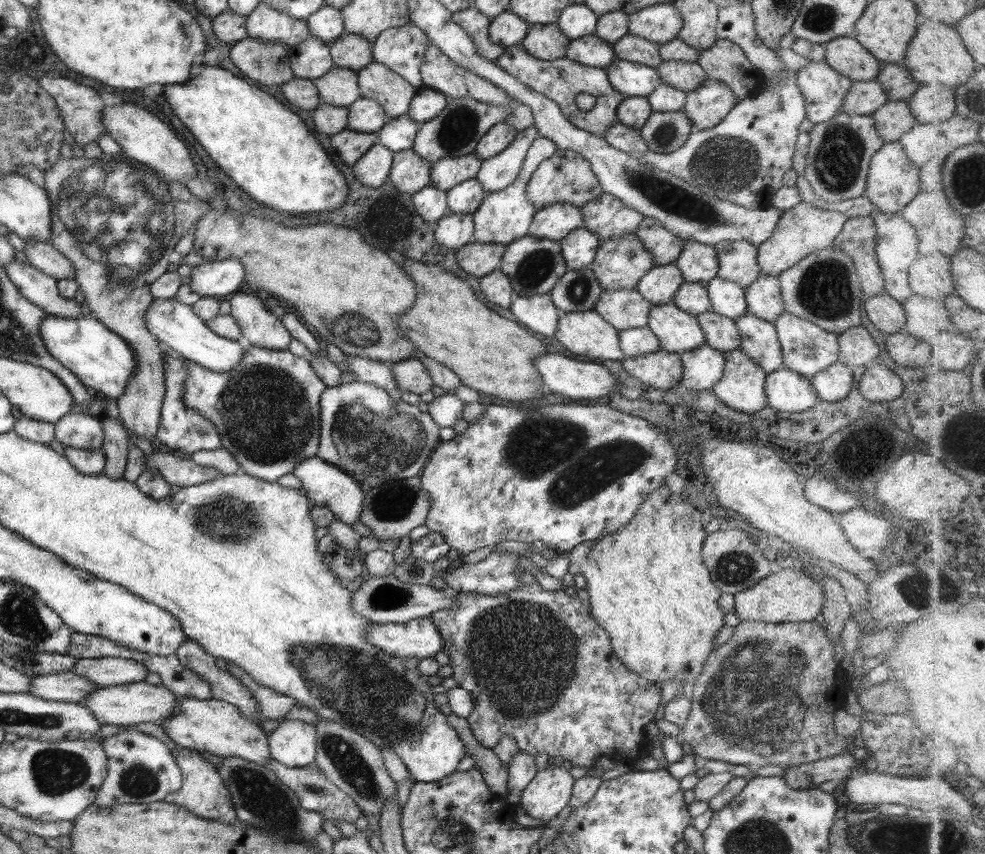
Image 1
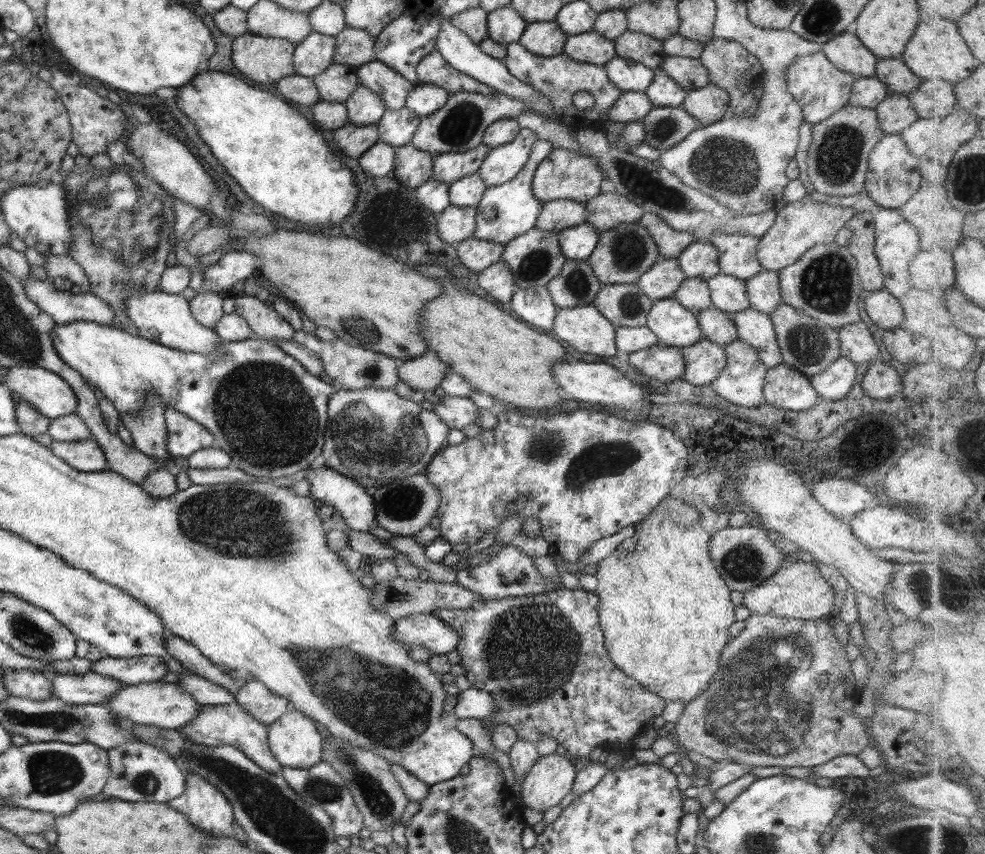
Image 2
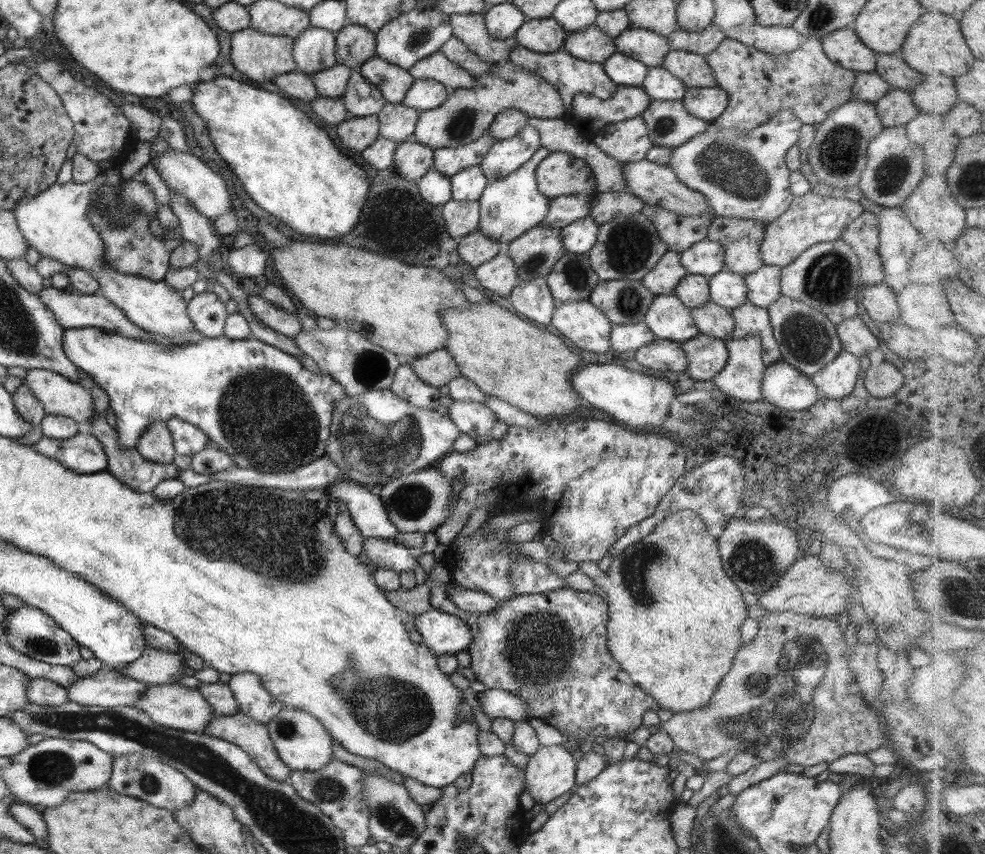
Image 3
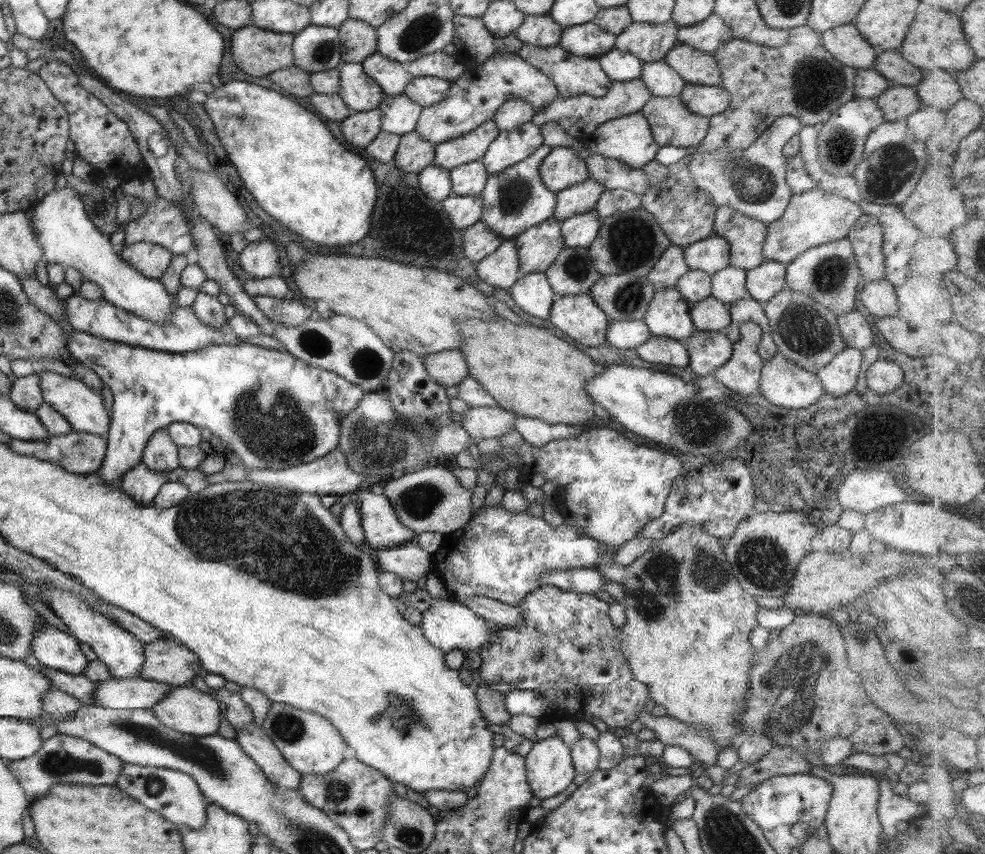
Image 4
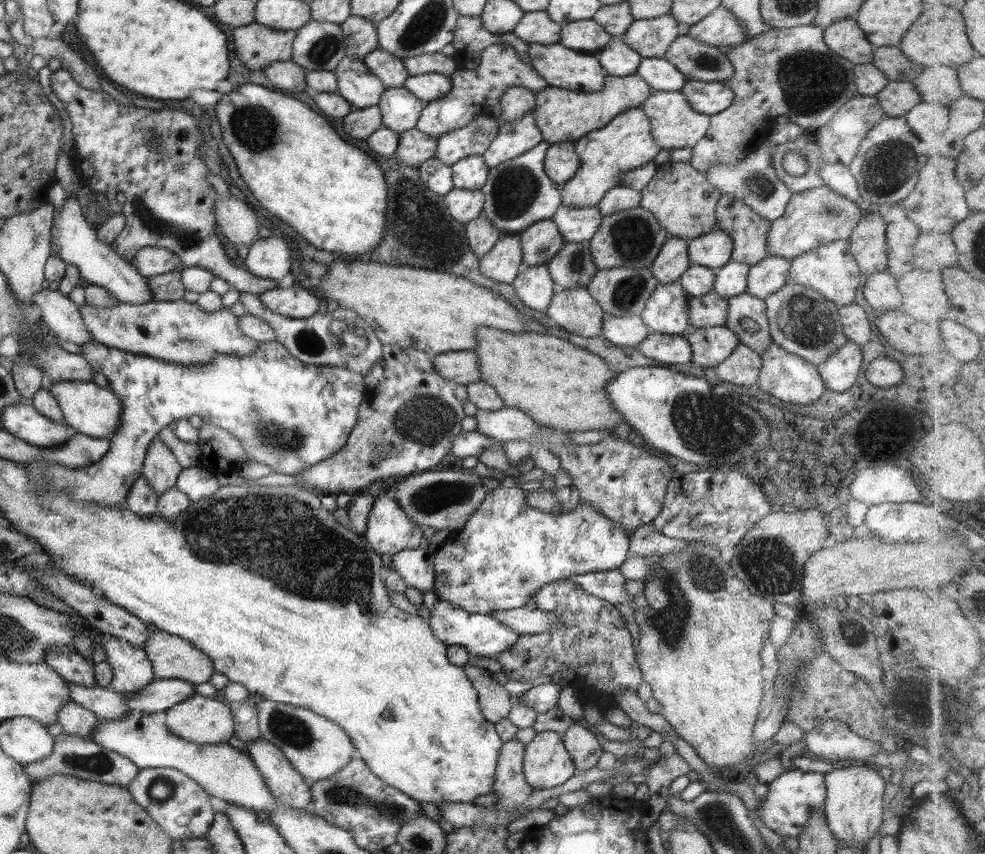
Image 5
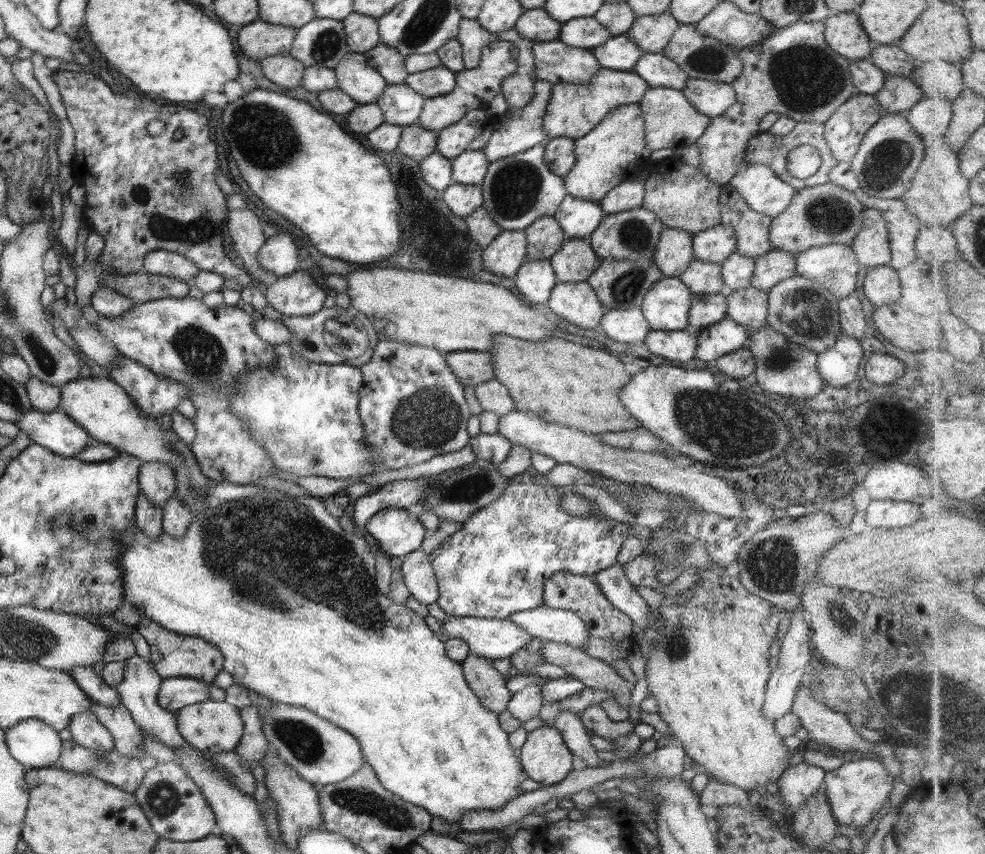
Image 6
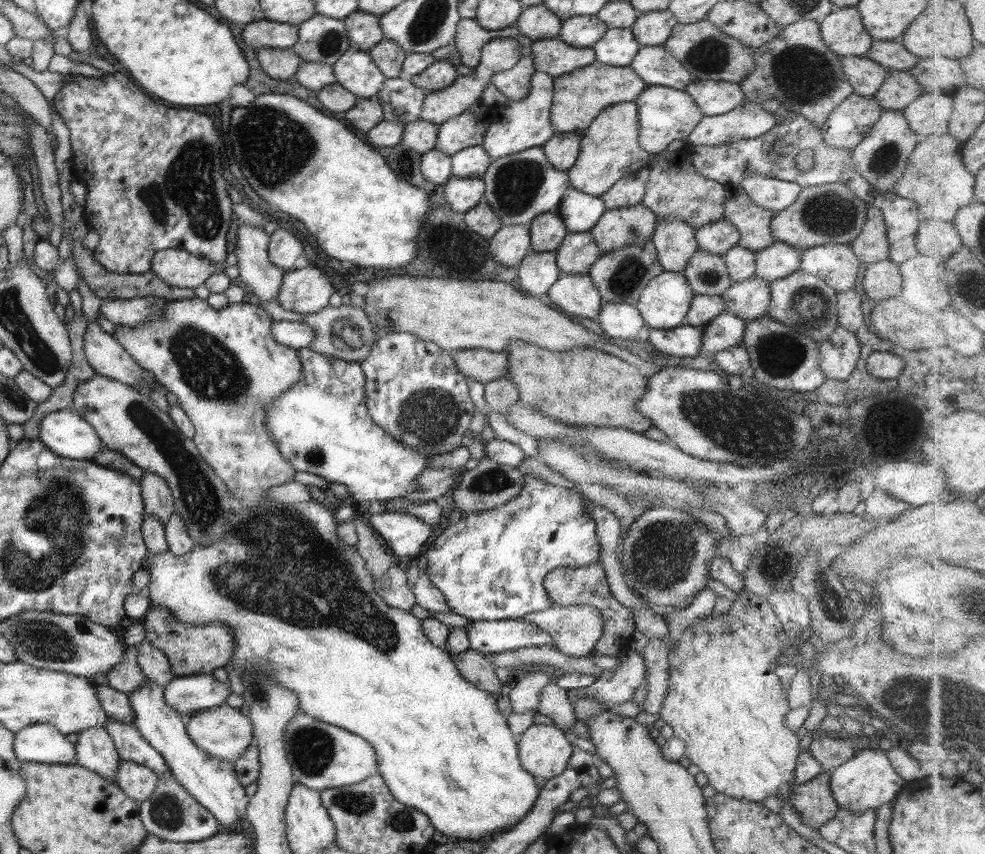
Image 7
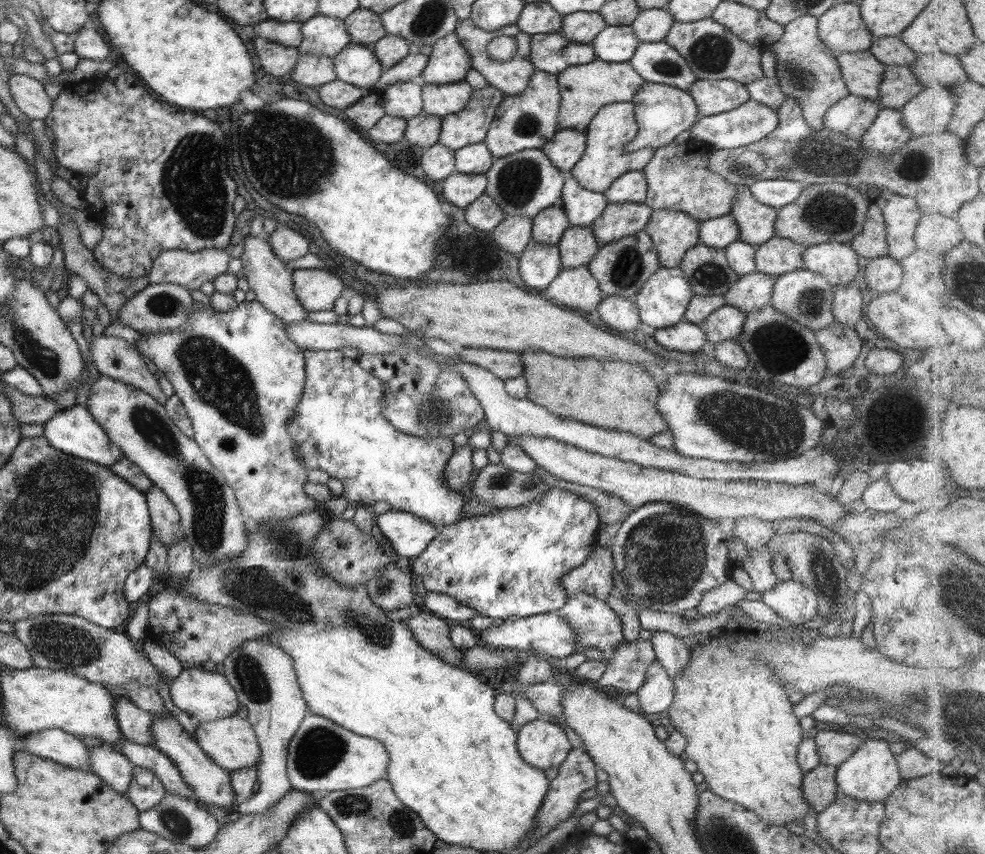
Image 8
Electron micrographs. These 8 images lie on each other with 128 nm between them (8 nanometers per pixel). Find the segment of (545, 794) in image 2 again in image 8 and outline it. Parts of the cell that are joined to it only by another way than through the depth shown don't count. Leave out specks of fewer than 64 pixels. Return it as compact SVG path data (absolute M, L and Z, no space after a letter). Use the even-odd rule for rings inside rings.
M540 717L516 732L516 749L525 764L544 771L558 769L571 746L562 726Z

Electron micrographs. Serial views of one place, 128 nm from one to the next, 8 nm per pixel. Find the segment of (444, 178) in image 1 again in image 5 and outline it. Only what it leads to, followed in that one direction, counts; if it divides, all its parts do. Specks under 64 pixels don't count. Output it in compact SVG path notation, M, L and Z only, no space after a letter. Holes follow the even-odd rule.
M478 116L463 128L446 132L436 139L434 157L441 164L451 167L466 156L479 156L485 152L498 133L497 118Z

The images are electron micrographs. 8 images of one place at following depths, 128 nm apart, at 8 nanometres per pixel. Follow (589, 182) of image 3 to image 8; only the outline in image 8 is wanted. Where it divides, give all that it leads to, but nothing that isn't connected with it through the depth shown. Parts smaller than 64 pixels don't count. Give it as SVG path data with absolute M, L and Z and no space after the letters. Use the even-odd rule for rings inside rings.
M570 128L558 129L551 140L545 141L540 149L552 166L566 174L581 158L585 148L585 139L585 135L581 131Z

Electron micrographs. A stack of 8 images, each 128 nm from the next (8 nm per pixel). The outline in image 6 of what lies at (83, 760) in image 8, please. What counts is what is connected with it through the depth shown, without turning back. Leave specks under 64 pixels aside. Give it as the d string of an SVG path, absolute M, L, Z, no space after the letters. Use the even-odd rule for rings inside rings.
M28 718L4 729L4 741L12 757L29 770L53 766L58 759L62 740L57 731L47 724Z

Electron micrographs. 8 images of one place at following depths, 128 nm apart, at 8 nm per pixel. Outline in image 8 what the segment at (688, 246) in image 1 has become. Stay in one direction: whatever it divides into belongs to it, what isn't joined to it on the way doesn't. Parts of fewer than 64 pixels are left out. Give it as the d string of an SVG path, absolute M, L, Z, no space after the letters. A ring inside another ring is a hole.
M730 214L699 222L699 243L717 250L724 249L739 238L739 231Z

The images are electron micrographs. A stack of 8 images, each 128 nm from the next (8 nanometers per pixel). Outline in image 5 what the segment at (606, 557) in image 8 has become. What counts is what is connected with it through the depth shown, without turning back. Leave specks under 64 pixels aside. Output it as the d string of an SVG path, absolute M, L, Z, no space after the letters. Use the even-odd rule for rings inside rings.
M568 579L544 584L535 591L530 603L538 610L554 614L556 627L541 634L521 634L508 649L495 656L508 680L533 682L538 676L551 676L557 670L573 670L574 684L589 704L608 709L617 707L618 690L628 688L635 692L641 684L632 639L625 628L623 616L605 600L583 592Z

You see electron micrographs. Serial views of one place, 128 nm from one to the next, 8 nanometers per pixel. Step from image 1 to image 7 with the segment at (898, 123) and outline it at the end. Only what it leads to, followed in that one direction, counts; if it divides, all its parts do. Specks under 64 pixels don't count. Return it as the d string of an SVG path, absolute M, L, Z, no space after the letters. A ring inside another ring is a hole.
M889 72L887 78L872 96L883 111L902 111L918 96L923 94L922 88L908 72Z

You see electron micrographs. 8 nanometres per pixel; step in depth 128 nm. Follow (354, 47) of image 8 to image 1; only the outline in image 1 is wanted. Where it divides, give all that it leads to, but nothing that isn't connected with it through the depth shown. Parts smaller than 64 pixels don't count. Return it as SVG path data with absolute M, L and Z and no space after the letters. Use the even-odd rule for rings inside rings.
M361 96L350 104L347 110L346 128L355 132L377 133L391 119L374 100Z

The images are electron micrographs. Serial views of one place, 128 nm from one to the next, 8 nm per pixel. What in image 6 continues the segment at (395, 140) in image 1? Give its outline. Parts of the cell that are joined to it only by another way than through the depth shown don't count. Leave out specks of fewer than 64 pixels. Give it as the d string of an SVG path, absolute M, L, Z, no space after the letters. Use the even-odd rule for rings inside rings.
M404 83L386 85L374 102L383 113L385 124L405 127L417 122L424 98Z

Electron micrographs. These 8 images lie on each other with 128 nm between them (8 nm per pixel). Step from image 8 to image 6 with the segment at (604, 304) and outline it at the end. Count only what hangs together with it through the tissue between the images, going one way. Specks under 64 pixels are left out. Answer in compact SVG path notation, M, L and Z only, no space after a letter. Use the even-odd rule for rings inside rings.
M640 308L631 310L605 310L598 326L607 339L621 344L640 343L650 331Z

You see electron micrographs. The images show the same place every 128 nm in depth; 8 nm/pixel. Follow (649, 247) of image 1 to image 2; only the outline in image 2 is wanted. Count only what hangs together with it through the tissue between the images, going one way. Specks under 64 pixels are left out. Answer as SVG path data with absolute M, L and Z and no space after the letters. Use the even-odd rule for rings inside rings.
M642 213L639 223L653 239L659 256L663 258L677 258L681 251L694 240L688 232L673 230L655 214Z

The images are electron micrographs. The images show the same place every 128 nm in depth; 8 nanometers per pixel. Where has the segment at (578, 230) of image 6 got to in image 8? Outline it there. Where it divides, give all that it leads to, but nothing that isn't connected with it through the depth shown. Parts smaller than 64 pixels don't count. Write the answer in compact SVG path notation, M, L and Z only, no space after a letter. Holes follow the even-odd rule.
M565 174L561 189L561 209L565 213L570 226L590 226L603 212L607 199L603 193L591 192L581 188L575 180Z

